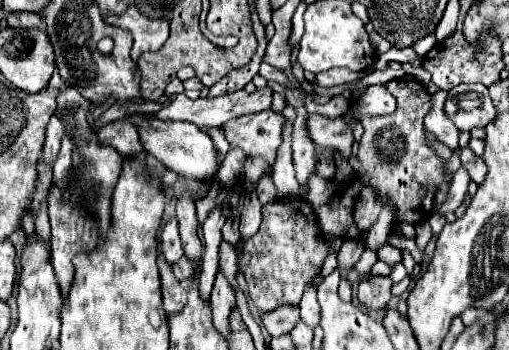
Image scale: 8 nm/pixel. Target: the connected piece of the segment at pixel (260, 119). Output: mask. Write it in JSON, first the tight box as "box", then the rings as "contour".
{"box":[221,112,285,164],"contour":[[[259,112],[229,120],[221,130],[231,148],[241,148],[245,158],[265,158],[269,164],[275,162],[277,150],[283,142],[285,118],[277,112]]]}

